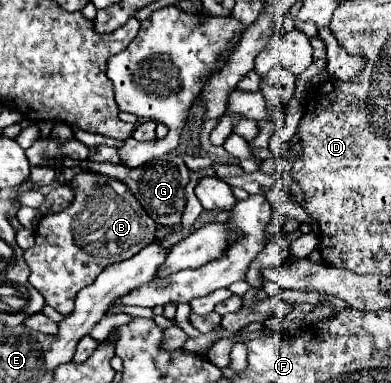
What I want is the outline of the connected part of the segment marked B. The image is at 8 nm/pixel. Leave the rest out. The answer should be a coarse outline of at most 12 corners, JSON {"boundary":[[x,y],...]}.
{"boundary":[[74,174],[24,252],[46,306],[152,244],[156,222],[122,180]]}

